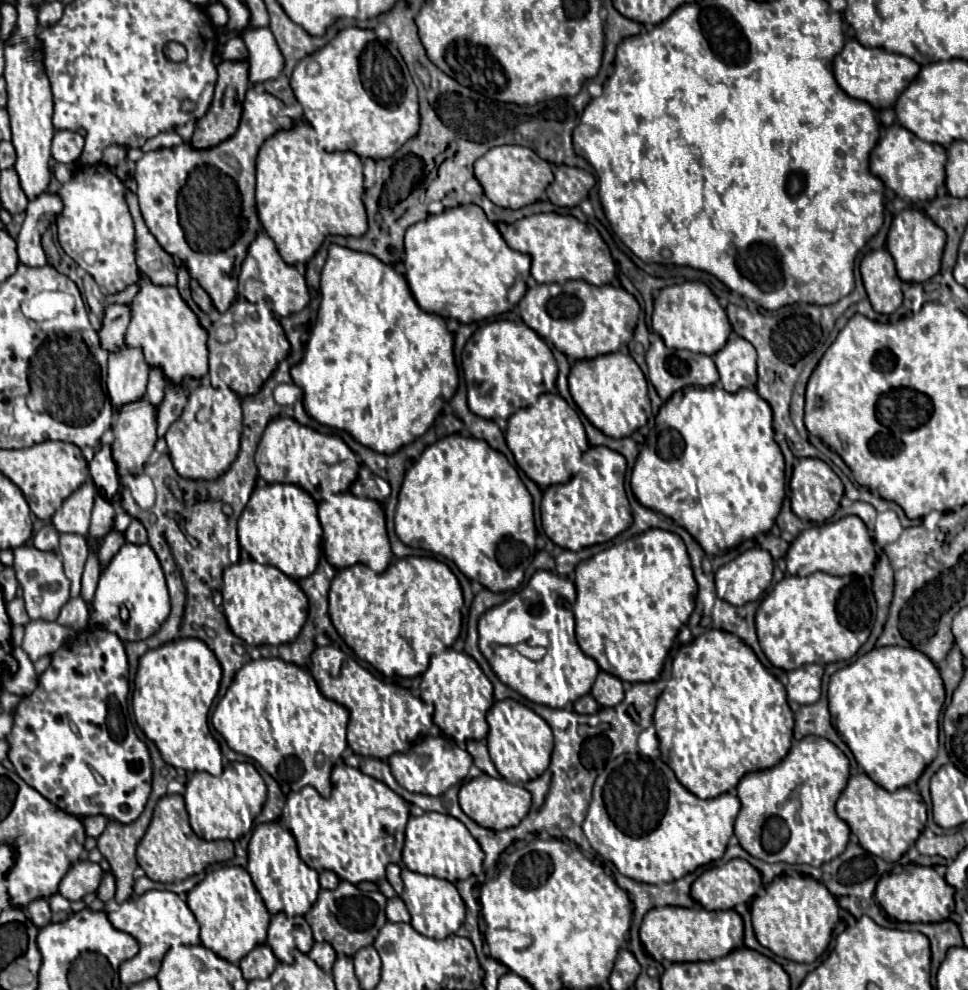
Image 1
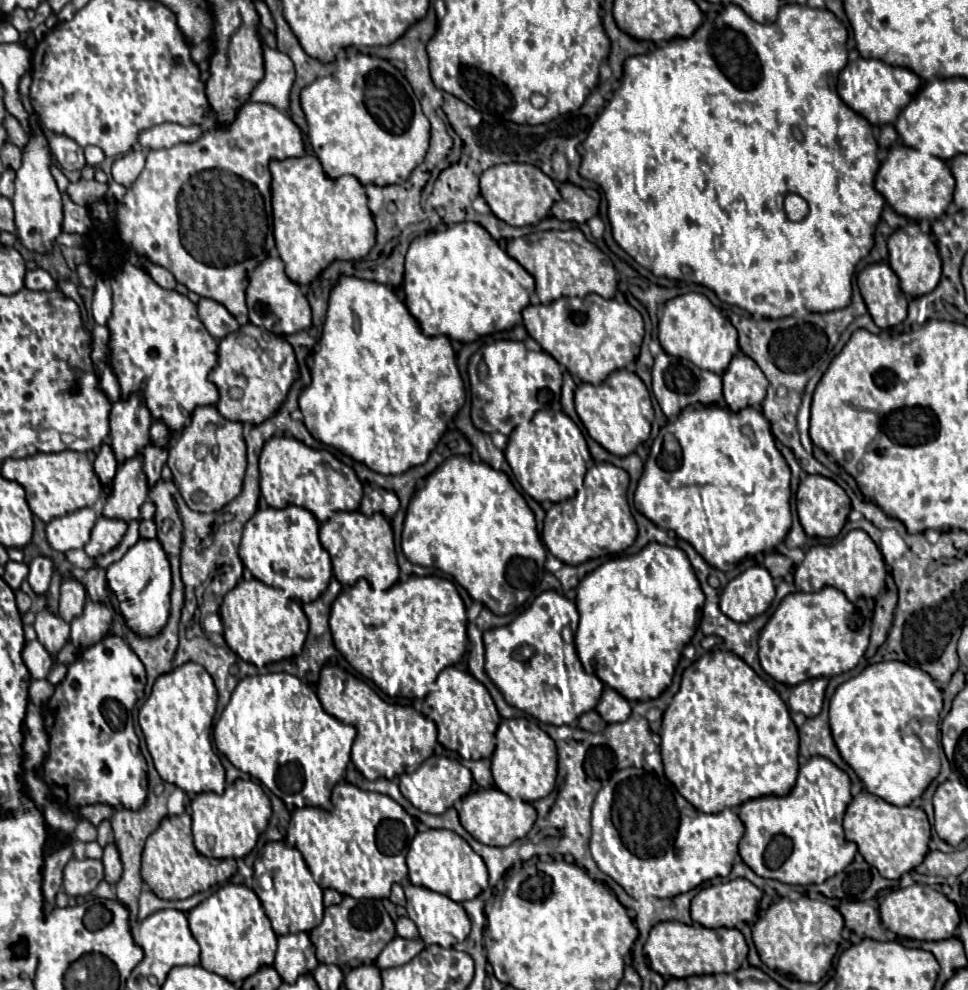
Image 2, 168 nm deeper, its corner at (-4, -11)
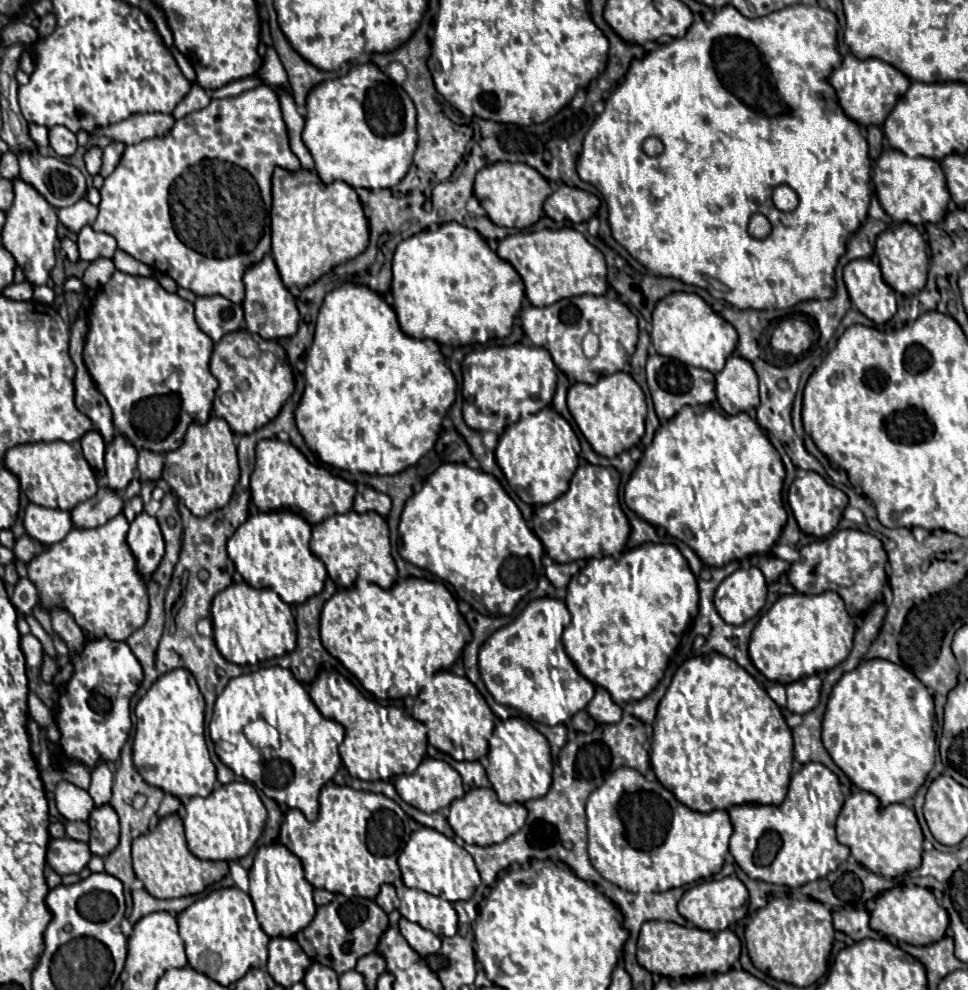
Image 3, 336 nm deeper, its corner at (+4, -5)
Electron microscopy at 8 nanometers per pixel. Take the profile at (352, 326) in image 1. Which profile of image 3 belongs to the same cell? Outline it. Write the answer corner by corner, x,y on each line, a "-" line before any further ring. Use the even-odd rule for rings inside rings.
342,284
334,290
330,290
324,298
324,304
320,308
320,314
316,319
314,342
306,353
304,378
306,385
304,394
300,404
296,406
294,414
296,414
296,424
300,434
304,436
306,444
310,450
314,450
318,454
318,458
334,468
340,470
348,470
348,472
368,472
368,474
398,474
402,470
406,470
408,466
414,466
436,442
438,432
442,428
442,420
448,412
448,408
454,404
456,398
456,380
454,374
450,372
450,368
446,366
446,360
440,352
440,346
434,340
418,340
418,338
410,338
400,330
400,324
396,320
396,312
384,302
384,298
380,294
376,294
374,290
370,290
368,286
362,284

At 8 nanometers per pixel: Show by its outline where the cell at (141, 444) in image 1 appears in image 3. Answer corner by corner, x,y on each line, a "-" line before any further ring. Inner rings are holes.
102,486
98,488
96,496
82,502
72,510
72,520
78,528
96,528
112,520
114,516
122,514
124,498
118,490

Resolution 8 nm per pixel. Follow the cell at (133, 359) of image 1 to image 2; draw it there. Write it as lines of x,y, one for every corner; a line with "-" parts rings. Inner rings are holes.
138,394
112,404
110,446
118,464
124,464
124,460
130,460
132,456
136,456
136,452
142,452
146,448
146,444
150,442
150,424
152,418

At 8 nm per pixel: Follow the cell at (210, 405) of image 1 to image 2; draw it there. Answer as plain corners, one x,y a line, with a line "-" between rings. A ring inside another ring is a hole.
216,406
196,408
192,422
184,428
168,452
168,466
184,502
196,512
218,512
232,502
246,472
246,444
242,424
220,416

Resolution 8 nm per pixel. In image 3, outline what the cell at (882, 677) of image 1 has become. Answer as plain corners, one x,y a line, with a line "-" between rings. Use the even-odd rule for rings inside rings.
882,658
864,660
834,684
822,720
822,742
832,760
860,790
878,796
878,800
886,806
894,802
906,802
916,794
916,790
924,784
928,772
934,768
937,741
932,694
904,666

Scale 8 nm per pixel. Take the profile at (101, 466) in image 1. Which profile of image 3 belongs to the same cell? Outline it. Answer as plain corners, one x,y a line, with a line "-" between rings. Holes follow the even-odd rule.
90,430
88,434
82,436
80,444
82,444
84,458
92,466
94,474
104,476
104,448
106,448
106,444
104,444
104,438
100,436
100,432

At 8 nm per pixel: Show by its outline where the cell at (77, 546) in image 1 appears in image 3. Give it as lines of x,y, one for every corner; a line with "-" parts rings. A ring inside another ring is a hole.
52,608
52,628
56,634
62,636
62,640
66,640
66,644
70,646
70,654
80,652
80,646
84,646
84,634
80,630
80,626
74,622
72,614
66,608

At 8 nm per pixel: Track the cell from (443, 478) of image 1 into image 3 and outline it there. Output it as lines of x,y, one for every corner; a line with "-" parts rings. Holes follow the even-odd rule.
446,462
434,470
424,482
422,490
408,498
402,516
400,516
400,556
406,562
412,562
418,568
430,570
438,578
450,582
456,588
456,594
466,600
480,614
504,616
514,610
520,598
536,588
536,580
542,576
542,542
532,534
522,512
514,500
506,494
502,484
484,470
472,470
460,462
-
482,500
486,508
482,512
474,510
474,502

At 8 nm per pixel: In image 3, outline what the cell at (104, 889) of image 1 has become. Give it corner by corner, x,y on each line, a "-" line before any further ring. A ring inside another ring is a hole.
110,804
102,808
94,808
90,814
90,850
92,854
106,858
116,846
118,846
118,834
120,834
120,822
116,812

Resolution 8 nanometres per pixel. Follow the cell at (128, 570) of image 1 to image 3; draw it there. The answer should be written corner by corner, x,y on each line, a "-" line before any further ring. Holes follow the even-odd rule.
138,514
128,530
128,546
136,558
138,574
148,582
164,558
164,538
156,518

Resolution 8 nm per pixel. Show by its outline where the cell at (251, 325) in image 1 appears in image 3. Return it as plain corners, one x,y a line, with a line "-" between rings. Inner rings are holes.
246,330
232,332
214,346
210,372
220,384
212,410
224,418
236,434
250,434
268,424
294,392
294,376
284,348
276,340
262,340
258,334

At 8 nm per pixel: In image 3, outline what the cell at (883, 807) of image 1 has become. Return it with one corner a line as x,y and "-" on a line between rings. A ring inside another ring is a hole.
856,790
846,798
842,806
836,822
836,834
838,842
846,844
852,856
874,874
894,878
920,866
924,836
914,810
904,804
890,804
880,810
880,800
874,794
866,790

